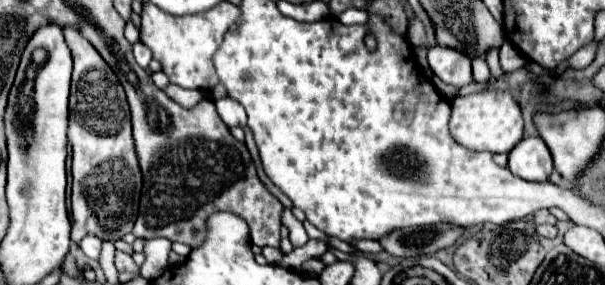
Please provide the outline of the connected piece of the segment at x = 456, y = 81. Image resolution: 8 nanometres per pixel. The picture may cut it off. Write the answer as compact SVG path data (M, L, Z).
M432 46L428 50L428 64L432 72L444 80L446 84L452 84L456 88L462 88L472 82L472 68L470 58L454 48L448 46Z

